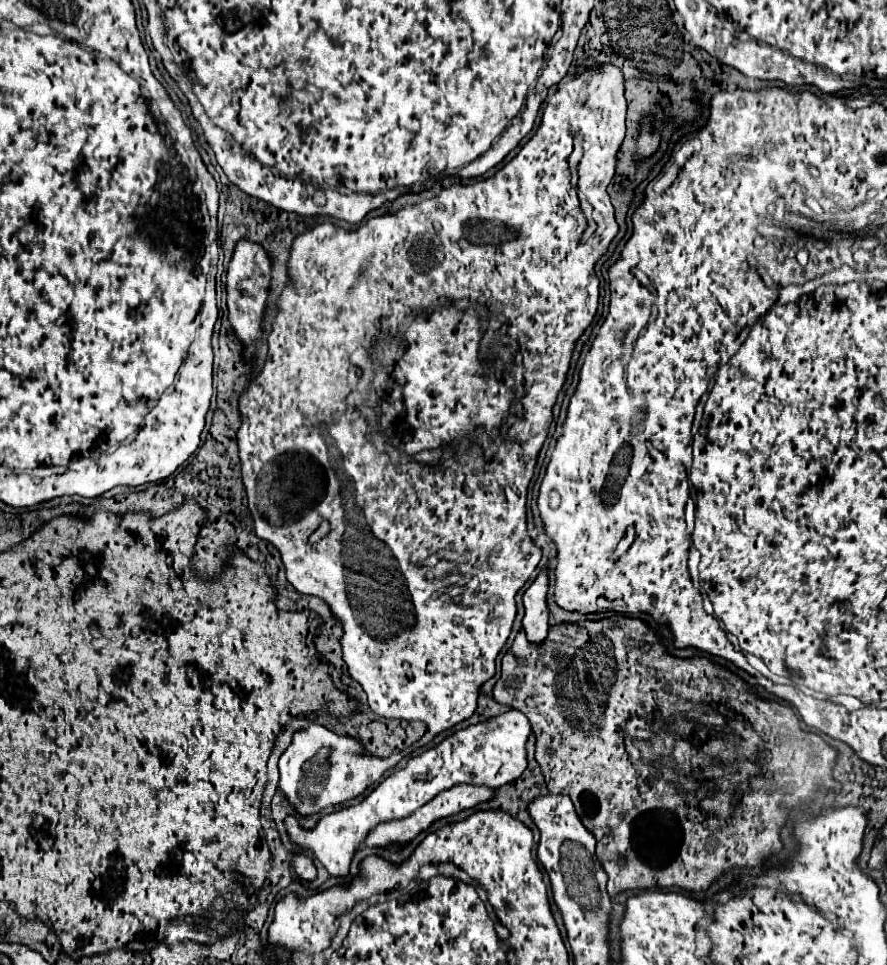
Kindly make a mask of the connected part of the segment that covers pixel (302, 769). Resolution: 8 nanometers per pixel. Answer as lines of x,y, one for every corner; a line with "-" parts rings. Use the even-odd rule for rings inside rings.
311,722
307,728
293,734
293,742
279,758
279,788
293,804
295,812
307,816
321,812
327,806
337,806
361,796
377,780
381,780
387,770
393,770
401,758
401,754
393,754
389,758
371,756
357,739
337,734
319,722
-
331,752
333,764
329,760

